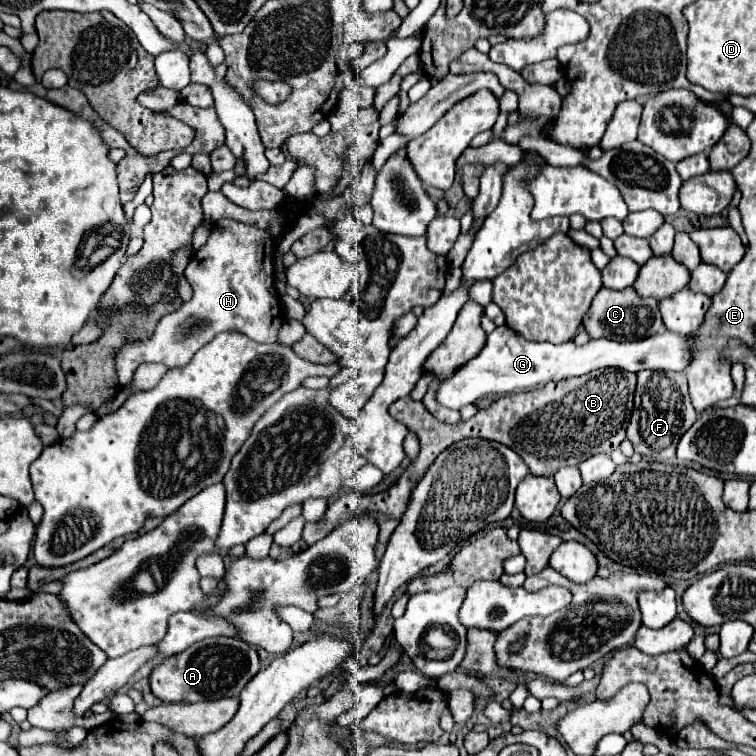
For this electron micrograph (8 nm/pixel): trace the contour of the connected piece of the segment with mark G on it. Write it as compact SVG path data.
M507 325L497 327L483 347L483 351L463 365L453 377L439 383L437 399L441 405L451 409L461 409L487 395L505 395L511 391L531 389L537 385L545 385L549 381L563 381L569 377L579 377L591 373L595 369L625 369L625 371L641 371L641 369L665 369L665 371L683 371L687 365L687 341L671 331L661 331L653 337L641 341L609 341L609 339L591 339L587 345L577 347L573 341L553 345L553 343L533 343L525 341L521 335L513 333Z

